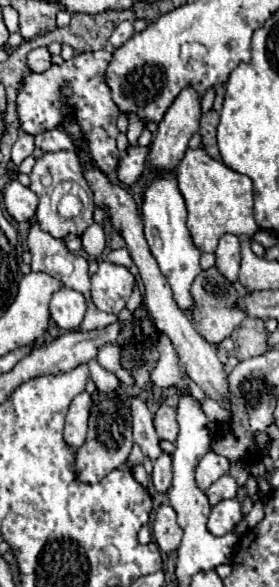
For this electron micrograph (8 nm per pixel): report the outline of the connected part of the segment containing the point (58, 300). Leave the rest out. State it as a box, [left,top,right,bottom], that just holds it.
[50,288,86,332]

